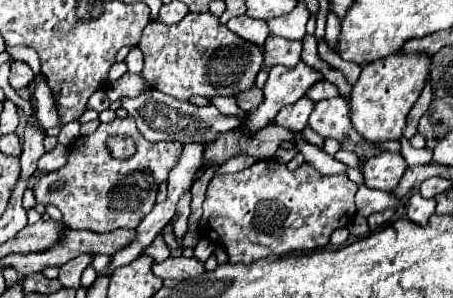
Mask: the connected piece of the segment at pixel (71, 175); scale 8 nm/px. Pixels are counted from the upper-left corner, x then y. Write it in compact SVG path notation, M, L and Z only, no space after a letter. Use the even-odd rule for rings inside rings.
M117 117L111 123L101 123L93 135L77 137L71 145L67 163L61 169L43 175L33 191L41 205L55 205L63 213L63 223L69 229L89 229L95 233L111 233L119 227L135 229L153 209L157 187L163 179L167 179L167 173L177 163L181 149L183 145L179 141L145 141L135 127L133 117ZM109 135L133 137L137 143L135 157L115 161L105 147ZM59 179L65 181L65 187L61 191L49 191L49 185Z

